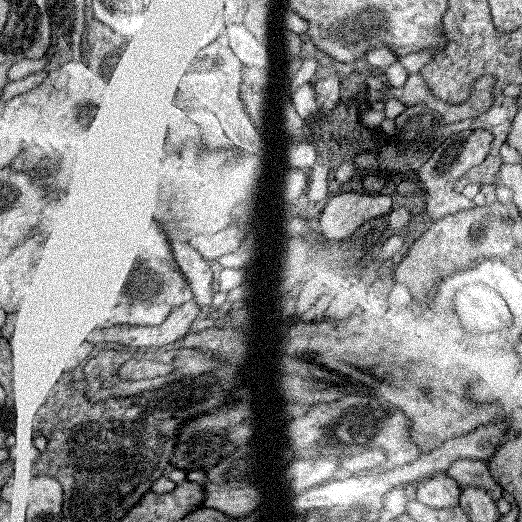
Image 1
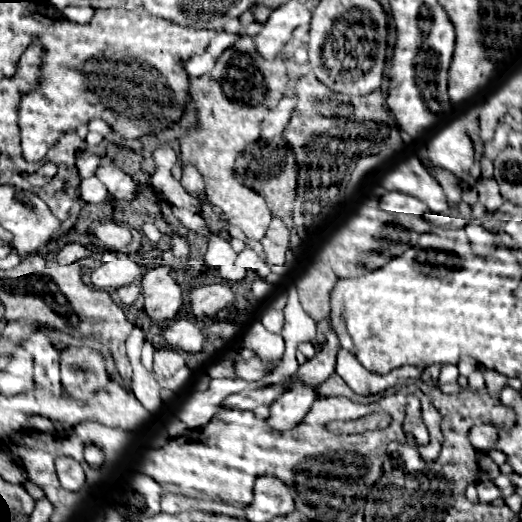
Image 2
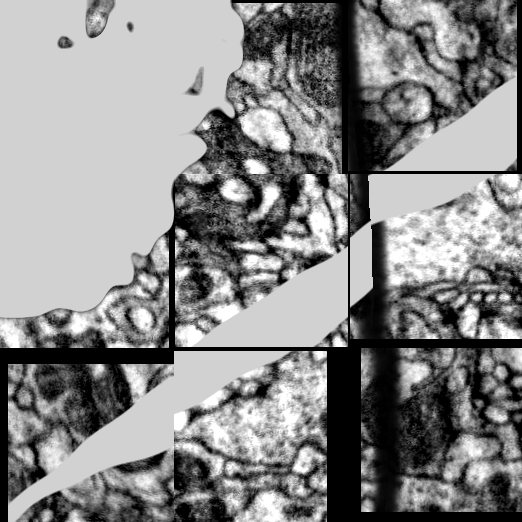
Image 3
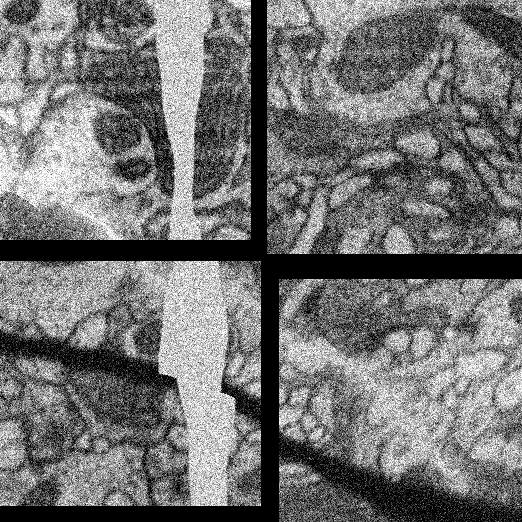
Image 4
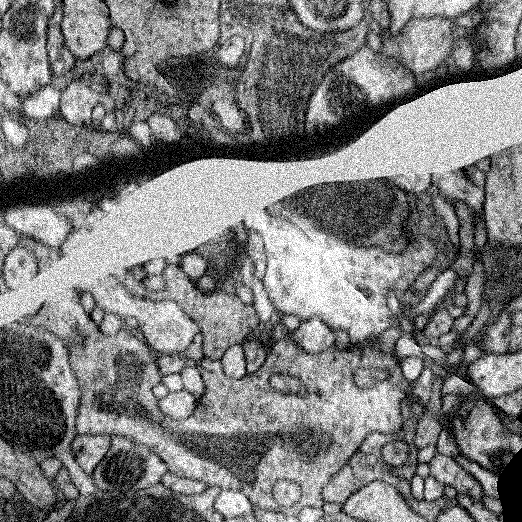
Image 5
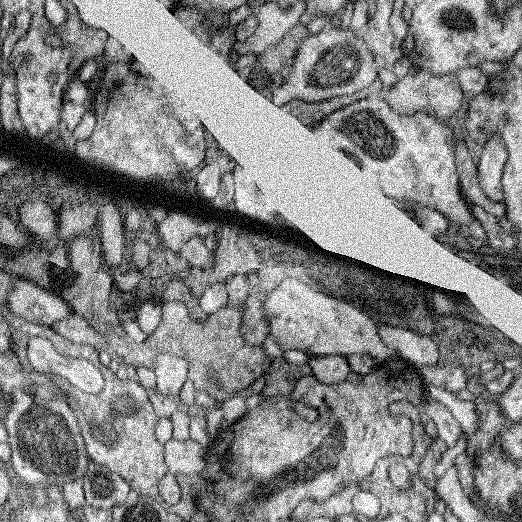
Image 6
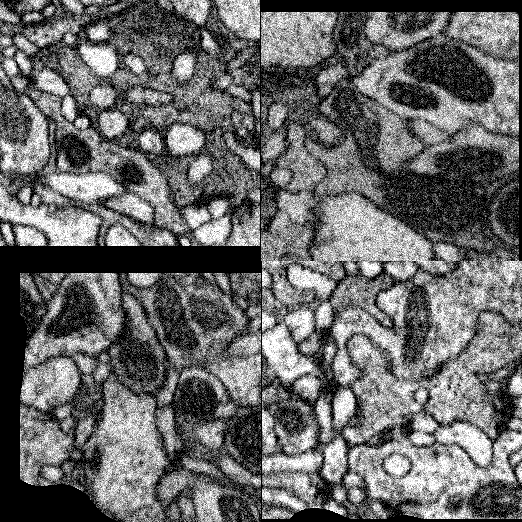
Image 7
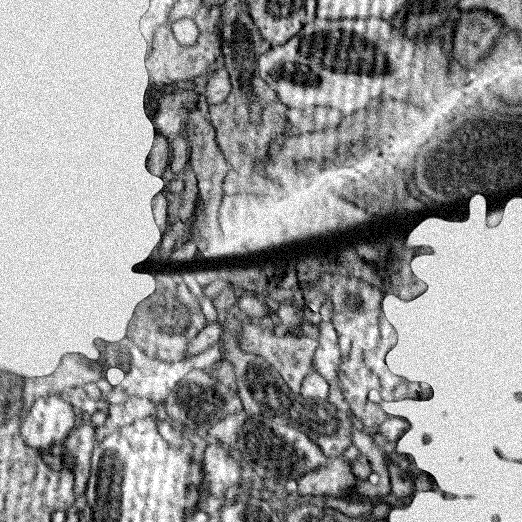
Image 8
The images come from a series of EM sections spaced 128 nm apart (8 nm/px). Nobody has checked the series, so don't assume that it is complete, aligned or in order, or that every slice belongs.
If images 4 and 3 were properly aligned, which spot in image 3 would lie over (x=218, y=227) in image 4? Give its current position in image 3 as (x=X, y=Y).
(x=321, y=138)

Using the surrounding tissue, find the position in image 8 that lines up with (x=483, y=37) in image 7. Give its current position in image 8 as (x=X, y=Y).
(x=375, y=4)

